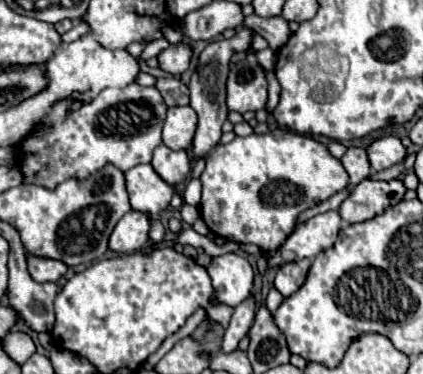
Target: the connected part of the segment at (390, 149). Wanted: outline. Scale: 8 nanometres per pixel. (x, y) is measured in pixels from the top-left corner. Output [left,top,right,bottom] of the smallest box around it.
[367,135,407,171]

